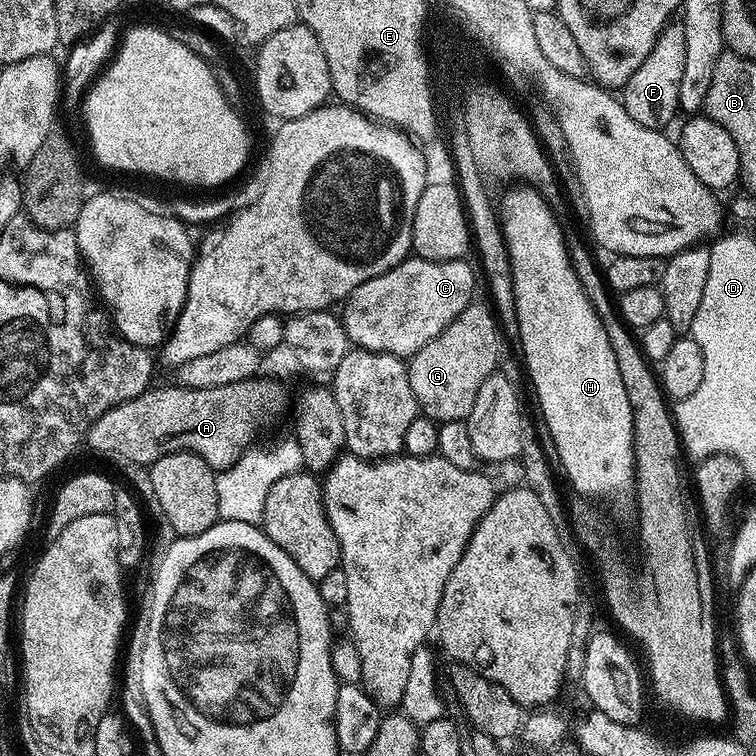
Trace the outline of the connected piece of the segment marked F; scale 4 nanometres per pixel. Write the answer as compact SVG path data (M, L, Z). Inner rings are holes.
M669 22L658 34L650 54L630 74L630 78L624 83L622 99L630 118L634 122L642 122L642 126L657 130L667 129L671 122L680 112L678 102L678 86L682 86L682 70L686 67L686 34L683 23Z

